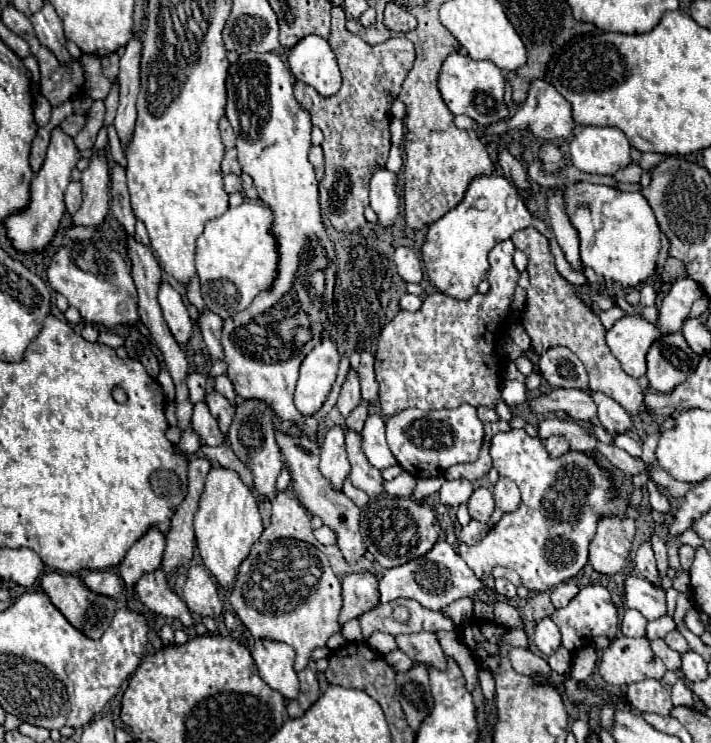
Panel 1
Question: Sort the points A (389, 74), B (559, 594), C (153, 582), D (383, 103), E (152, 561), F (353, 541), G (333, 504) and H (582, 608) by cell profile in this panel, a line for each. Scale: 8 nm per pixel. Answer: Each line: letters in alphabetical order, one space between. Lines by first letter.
A D
B
C
E
F G
H

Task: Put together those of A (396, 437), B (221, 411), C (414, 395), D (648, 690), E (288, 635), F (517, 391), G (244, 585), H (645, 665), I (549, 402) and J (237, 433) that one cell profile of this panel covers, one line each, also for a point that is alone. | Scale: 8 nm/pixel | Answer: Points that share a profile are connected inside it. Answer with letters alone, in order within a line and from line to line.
A
B
C
D
E G
F
H
I
J

